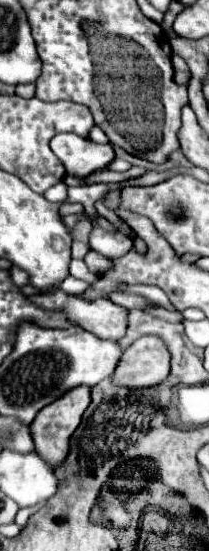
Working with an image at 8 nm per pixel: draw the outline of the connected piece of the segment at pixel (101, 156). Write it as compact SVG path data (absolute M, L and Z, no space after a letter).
M58 134L50 140L52 152L60 158L66 174L84 178L94 170L104 170L114 160L112 144L92 144L90 140L78 138L76 134Z

